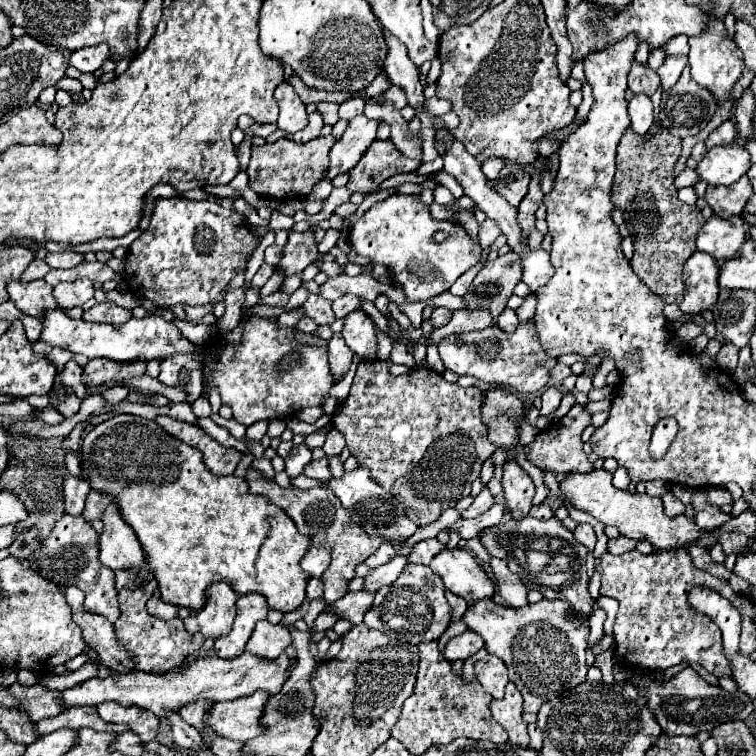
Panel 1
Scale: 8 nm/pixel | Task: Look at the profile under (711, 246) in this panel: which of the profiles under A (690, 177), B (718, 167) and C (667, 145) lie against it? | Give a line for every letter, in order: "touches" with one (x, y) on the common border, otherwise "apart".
A: apart
B: apart
C: touches (696, 235)

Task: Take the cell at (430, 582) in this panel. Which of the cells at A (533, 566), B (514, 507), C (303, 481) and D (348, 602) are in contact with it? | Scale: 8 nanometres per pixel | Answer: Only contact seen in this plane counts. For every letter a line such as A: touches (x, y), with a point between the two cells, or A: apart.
A: apart
B: apart
C: apart
D: touches (370, 606)

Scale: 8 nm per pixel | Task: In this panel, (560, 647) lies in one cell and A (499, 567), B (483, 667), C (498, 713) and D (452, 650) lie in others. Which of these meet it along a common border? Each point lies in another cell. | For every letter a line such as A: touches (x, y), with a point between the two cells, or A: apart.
A: touches (516, 607)
B: touches (504, 663)
C: touches (520, 693)
D: touches (478, 635)

